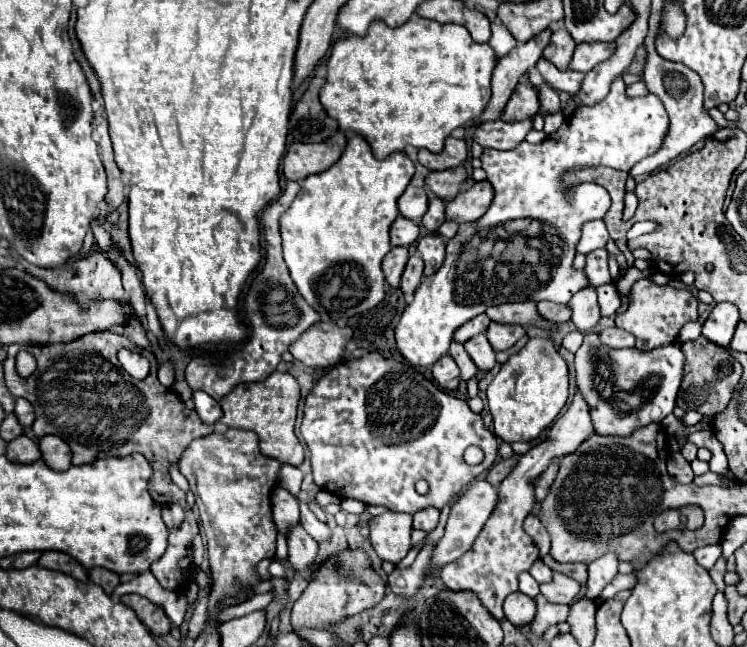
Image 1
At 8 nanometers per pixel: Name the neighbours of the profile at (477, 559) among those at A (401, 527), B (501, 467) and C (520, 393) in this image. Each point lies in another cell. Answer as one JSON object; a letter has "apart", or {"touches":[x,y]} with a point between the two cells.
{"A":"apart","B":{"touches":[510,471]},"C":{"touches":[550,424]}}

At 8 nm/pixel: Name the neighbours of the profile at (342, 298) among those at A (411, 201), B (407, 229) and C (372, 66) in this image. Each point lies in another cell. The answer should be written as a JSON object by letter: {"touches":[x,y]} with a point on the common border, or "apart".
{"A":{"touches":[399,197]},"B":{"touches":[390,228]},"C":{"touches":[371,149]}}

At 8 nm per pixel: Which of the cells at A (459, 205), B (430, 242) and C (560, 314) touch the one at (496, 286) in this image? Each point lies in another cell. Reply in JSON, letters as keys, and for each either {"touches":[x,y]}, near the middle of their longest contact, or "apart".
{"A":{"touches":[488,208]},"B":{"touches":[442,262]},"C":{"touches":[552,301]}}

